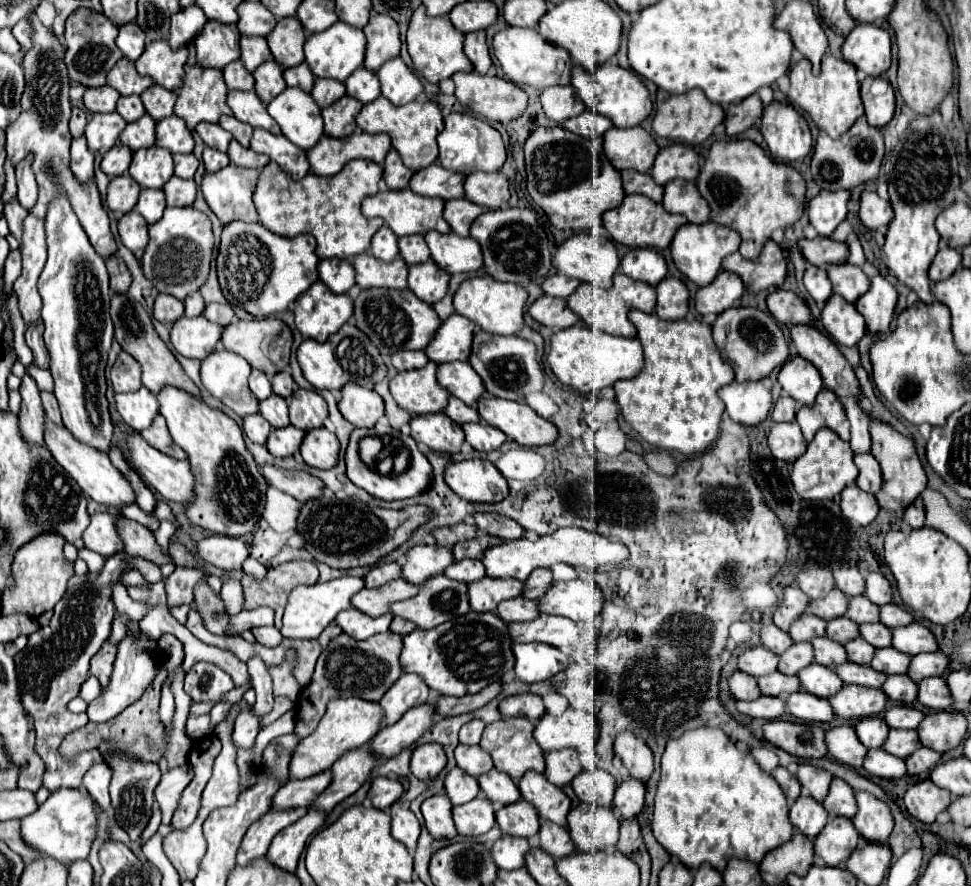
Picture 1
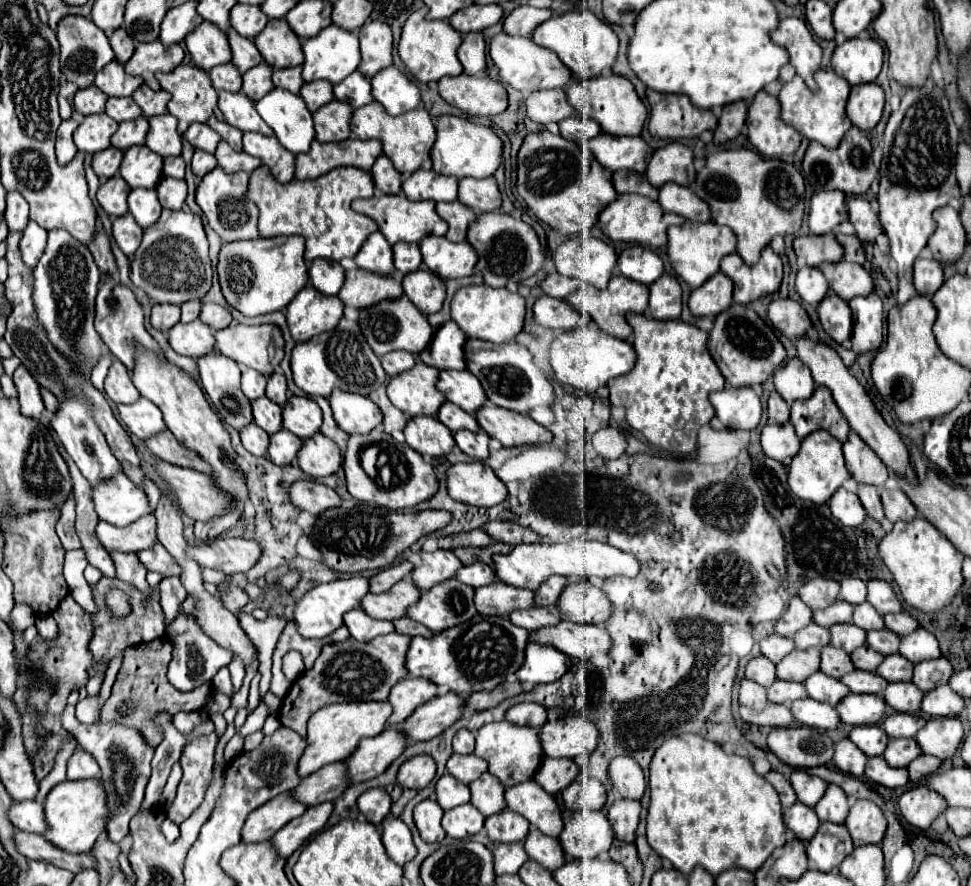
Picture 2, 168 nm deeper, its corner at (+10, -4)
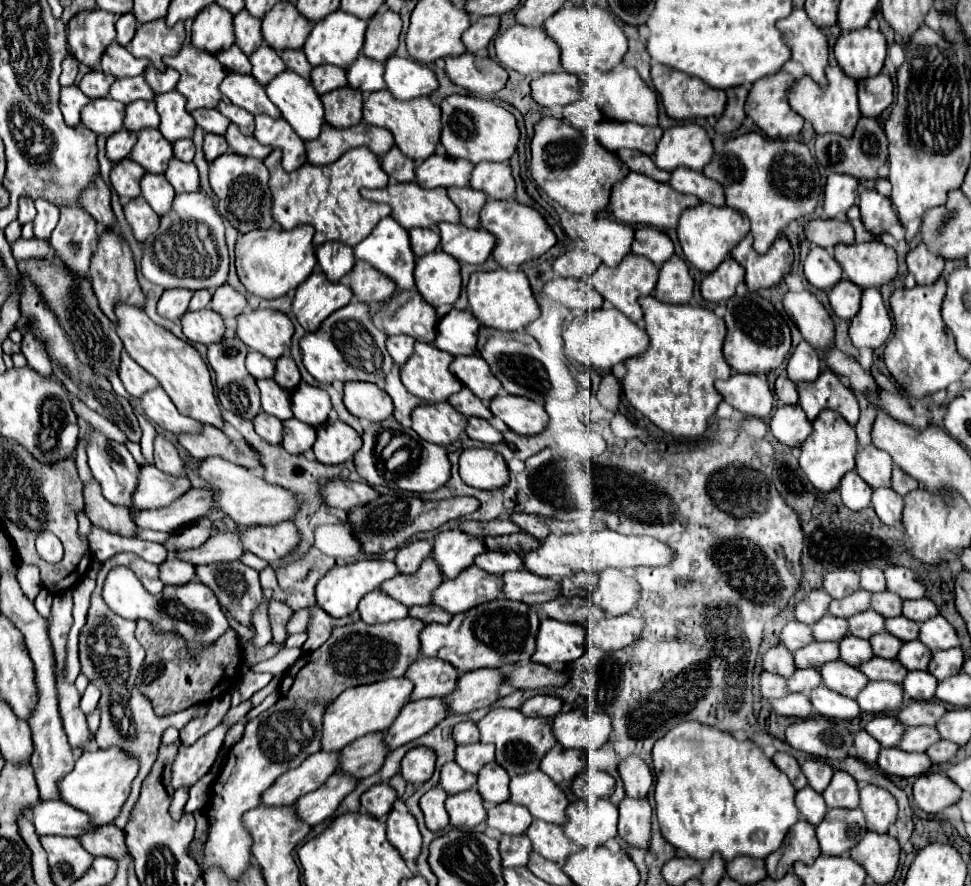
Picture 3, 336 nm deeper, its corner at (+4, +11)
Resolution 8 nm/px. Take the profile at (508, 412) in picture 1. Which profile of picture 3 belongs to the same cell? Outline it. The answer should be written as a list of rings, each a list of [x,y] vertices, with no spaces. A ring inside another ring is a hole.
[[[500,392],[490,402],[490,412],[498,416],[516,434],[540,434],[548,426],[548,414],[544,406],[524,398]]]

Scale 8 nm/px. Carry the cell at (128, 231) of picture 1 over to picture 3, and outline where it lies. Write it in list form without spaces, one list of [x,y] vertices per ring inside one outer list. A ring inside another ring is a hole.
[[[138,196],[136,200],[130,200],[124,206],[124,216],[138,242],[144,242],[152,232],[156,232],[158,220],[160,220],[158,214],[152,212],[152,208],[148,206],[148,202],[142,196]]]

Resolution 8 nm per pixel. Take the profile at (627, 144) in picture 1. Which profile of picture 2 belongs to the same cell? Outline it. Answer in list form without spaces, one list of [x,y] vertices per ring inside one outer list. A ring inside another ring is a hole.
[[[608,133],[590,139],[590,149],[598,163],[610,171],[634,169],[644,173],[652,155],[650,145],[642,137],[614,137]]]

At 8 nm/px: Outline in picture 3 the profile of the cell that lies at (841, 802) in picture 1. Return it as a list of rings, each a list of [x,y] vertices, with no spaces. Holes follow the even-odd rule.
[[[834,772],[832,782],[822,792],[828,808],[858,808],[858,788],[856,780],[848,772]]]

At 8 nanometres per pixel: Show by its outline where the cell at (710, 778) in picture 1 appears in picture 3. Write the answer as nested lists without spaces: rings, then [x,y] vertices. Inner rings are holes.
[[[684,722],[684,724],[678,724],[676,728],[672,728],[664,738],[660,738],[656,744],[654,744],[654,750],[652,750],[652,756],[654,756],[654,772],[656,772],[656,792],[654,792],[654,798],[656,798],[656,816],[658,816],[658,824],[660,824],[660,832],[662,836],[678,850],[684,850],[690,858],[694,860],[708,860],[708,856],[712,856],[714,852],[720,852],[724,856],[724,860],[732,860],[736,856],[752,856],[752,858],[766,858],[768,854],[772,854],[776,848],[780,848],[788,828],[792,824],[796,824],[798,820],[798,810],[794,806],[794,794],[796,790],[792,788],[790,780],[784,776],[784,772],[780,772],[770,758],[764,756],[762,748],[756,746],[754,742],[750,740],[736,740],[732,734],[728,732],[722,732],[722,730],[716,730],[716,728],[710,728],[706,724],[700,724],[700,722]]]

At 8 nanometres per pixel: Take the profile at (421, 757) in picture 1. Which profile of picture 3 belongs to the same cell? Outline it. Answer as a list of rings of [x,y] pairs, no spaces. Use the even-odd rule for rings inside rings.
[[[426,746],[412,748],[402,758],[402,776],[406,782],[424,784],[426,780],[432,778],[434,764],[436,764],[436,754],[430,748],[426,748]]]

